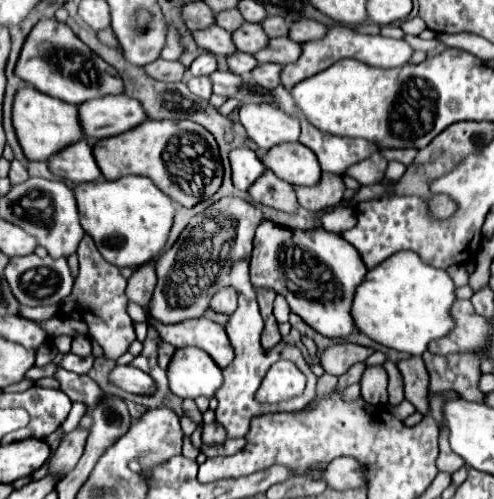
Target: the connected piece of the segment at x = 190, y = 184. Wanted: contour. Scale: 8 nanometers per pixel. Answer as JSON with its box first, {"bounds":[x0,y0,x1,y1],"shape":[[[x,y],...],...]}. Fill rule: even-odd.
{"bounds":[93,120,223,208],"shape":[[[145,120],[121,136],[97,140],[93,156],[107,180],[127,174],[147,176],[163,194],[187,208],[211,198],[223,180],[223,164],[215,138],[203,126],[187,120]]]}

